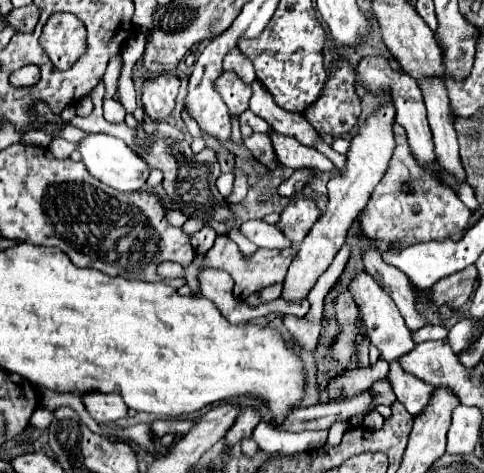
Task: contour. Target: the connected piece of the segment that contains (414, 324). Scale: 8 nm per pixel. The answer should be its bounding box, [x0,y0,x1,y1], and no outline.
[362,249,428,331]

